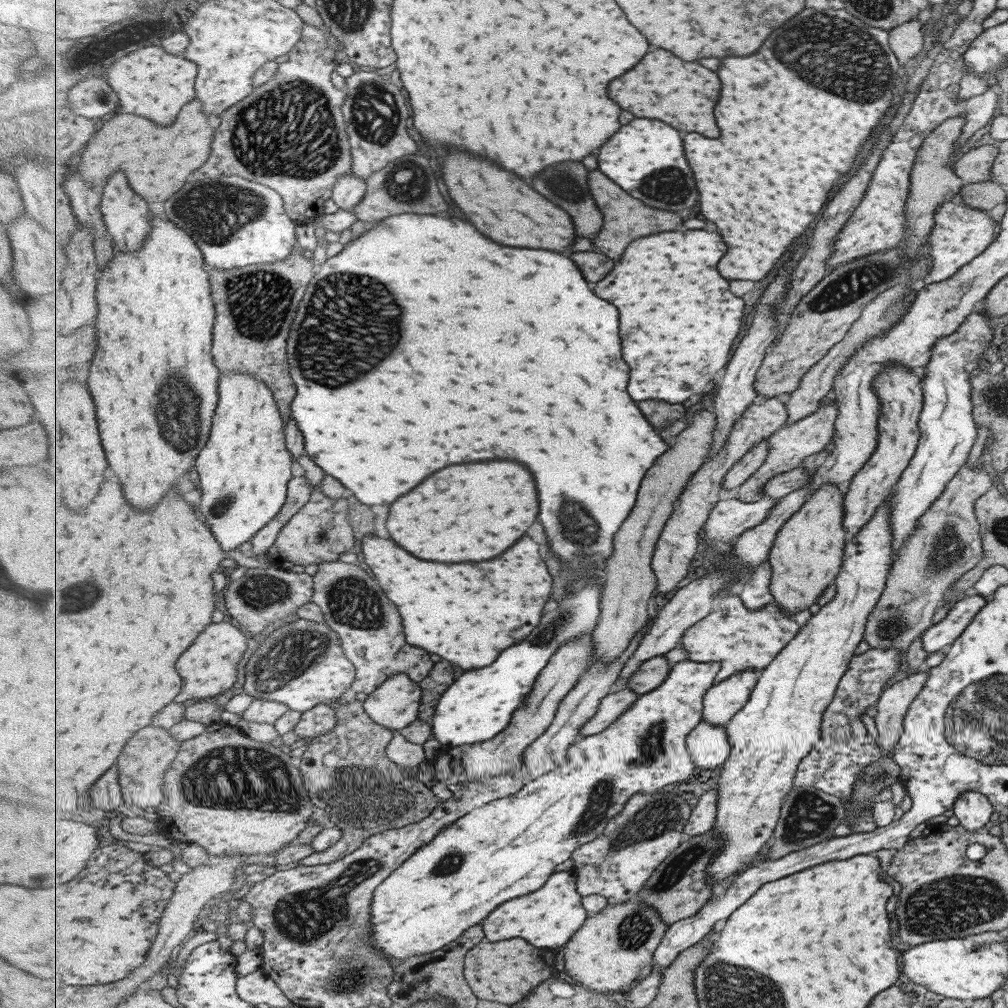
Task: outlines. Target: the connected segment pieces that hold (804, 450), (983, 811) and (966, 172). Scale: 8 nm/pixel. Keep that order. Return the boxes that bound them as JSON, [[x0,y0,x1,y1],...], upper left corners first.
[[736,401,837,503],[952,792,994,833],[953,144,997,184]]

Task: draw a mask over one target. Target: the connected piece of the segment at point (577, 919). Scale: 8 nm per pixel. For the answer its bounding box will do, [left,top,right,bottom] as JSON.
[485,872,587,948]

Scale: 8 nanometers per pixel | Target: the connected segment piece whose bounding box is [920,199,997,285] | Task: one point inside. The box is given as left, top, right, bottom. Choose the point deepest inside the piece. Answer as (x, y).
(960, 232)

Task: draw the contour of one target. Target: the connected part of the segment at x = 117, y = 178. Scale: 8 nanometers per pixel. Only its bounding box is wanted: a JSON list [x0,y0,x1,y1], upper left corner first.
[101,174,153,254]

